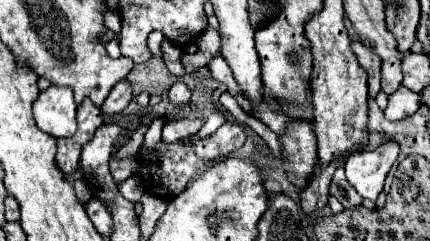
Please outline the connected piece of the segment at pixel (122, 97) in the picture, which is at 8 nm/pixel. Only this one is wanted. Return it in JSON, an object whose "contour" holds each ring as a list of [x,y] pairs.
{"contour":[[[123,78],[123,80],[119,80],[119,82],[111,88],[111,92],[109,92],[109,96],[105,98],[101,110],[103,110],[103,114],[109,114],[109,116],[119,114],[119,112],[131,102],[131,98],[133,98],[133,96],[131,96],[131,84],[127,82],[127,78]]]}

